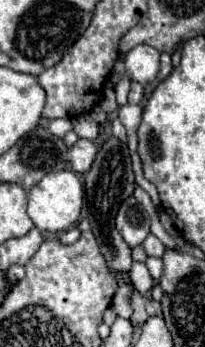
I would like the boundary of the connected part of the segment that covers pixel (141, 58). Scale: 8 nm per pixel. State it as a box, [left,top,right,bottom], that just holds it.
[126,45,160,87]

